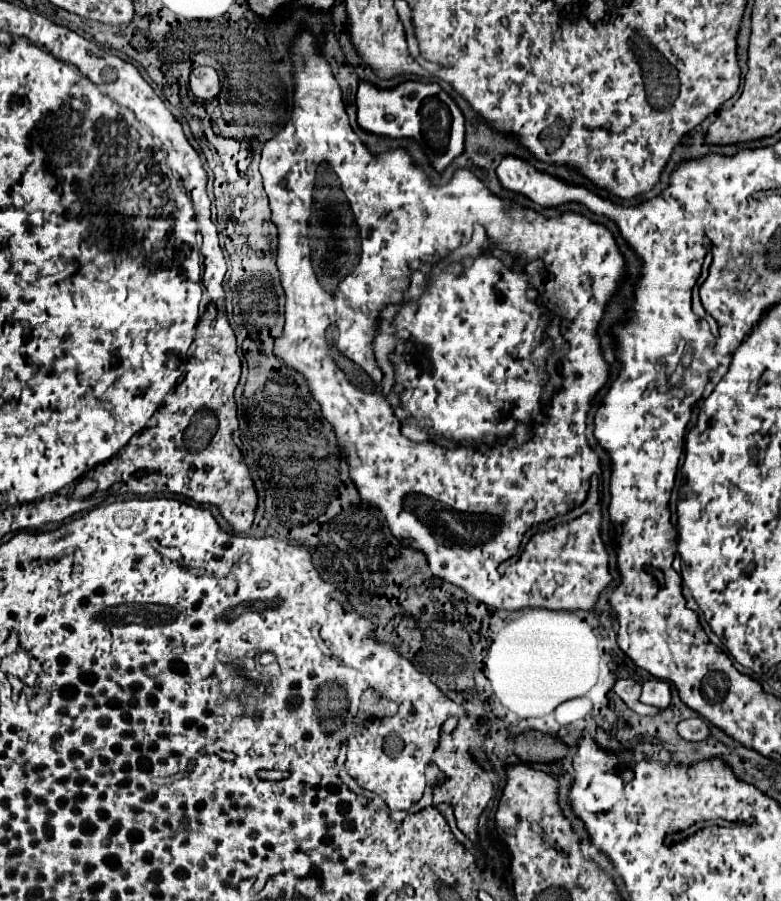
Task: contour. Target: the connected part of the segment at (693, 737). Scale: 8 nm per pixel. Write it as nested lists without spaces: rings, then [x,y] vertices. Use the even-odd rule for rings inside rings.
[[[692,717],[678,723],[678,733],[686,741],[704,741],[710,735],[710,725],[702,717]]]

